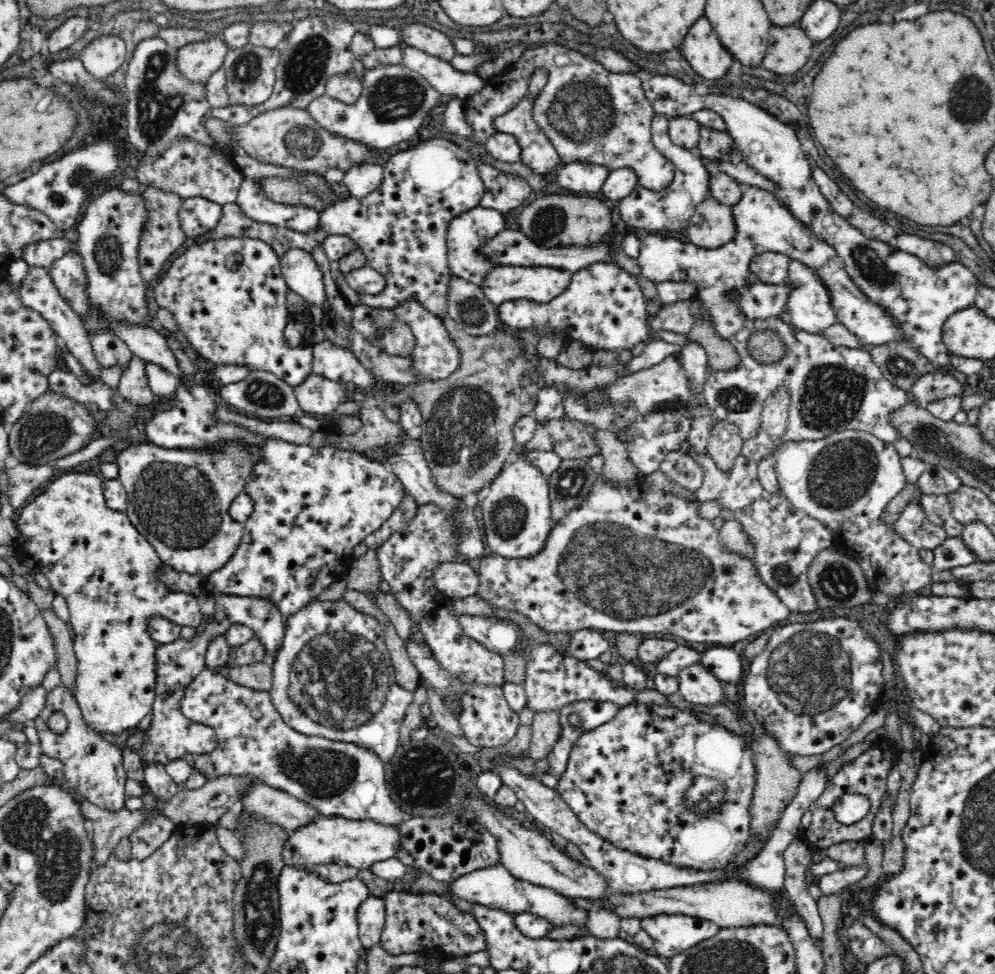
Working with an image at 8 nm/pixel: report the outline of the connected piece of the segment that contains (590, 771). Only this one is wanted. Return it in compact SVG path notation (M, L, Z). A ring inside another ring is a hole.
M632 702L628 706L623 706L622 708L619 708L618 714L608 722L605 722L604 724L601 724L600 726L597 726L595 729L592 729L591 731L586 731L583 735L580 735L574 743L574 746L572 747L569 761L566 767L566 770L562 773L562 776L559 776L558 781L558 789L557 793L566 801L566 804L569 806L569 808L576 814L577 820L580 820L582 824L586 827L586 829L592 831L592 833L596 833L598 837L602 837L602 839L610 842L610 844L616 846L616 848L620 850L630 851L632 853L636 853L636 855L644 857L644 858L654 858L656 860L662 860L662 862L666 864L670 864L674 867L678 867L680 869L694 869L696 871L702 870L702 871L713 871L718 870L730 866L736 860L736 856L744 850L744 846L747 845L747 842L749 841L749 835L750 835L750 798L752 797L752 790L754 790L754 759L752 759L752 751L750 751L750 748L748 748L747 744L747 738L745 736L739 736L736 735L736 733L730 731L726 727L723 727L722 725L712 725L710 723L698 721L694 715L690 715L690 713L686 713L686 711L682 711L678 709L678 707L674 706L658 706L655 703L636 703ZM686 790L688 790L688 806L690 808L694 808L694 806L698 806L700 810L710 810L710 808L716 808L716 810L710 810L708 814L704 814L704 812L698 812L698 810L686 810L686 802L684 802L684 796L686 796Z

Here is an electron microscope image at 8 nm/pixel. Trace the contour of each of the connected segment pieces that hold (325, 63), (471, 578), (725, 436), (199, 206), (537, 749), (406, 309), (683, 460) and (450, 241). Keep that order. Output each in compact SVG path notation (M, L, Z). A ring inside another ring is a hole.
M330 16L297 18L291 24L291 31L280 47L282 57L280 57L280 66L276 70L277 80L270 99L266 100L264 104L213 108L209 115L237 127L248 126L264 111L271 111L280 107L294 107L304 110L310 105L310 102L325 95L325 87L331 77L352 71L352 60L355 60L355 57L350 52L349 46L356 33L356 27L352 26L350 22L342 22L330 18Z
M472 563L442 564L434 574L437 588L450 600L477 595L479 579Z
M717 421L707 440L707 454L720 471L732 470L738 456L742 454L746 442L738 432L738 427L728 421Z
M186 198L182 199L178 220L186 238L196 238L212 232L220 222L223 212L222 205L206 198Z
M540 710L534 712L532 723L530 758L542 760L546 758L554 745L559 741L563 729L562 722L559 721L558 710Z
M409 304L396 307L393 313L407 325L410 325L414 337L416 337L416 347L411 354L411 361L417 374L422 378L429 378L430 381L448 378L461 365L460 349L450 337L444 323L436 314L426 310L421 304Z
M680 450L668 453L661 462L660 469L669 480L692 491L700 488L705 475L702 465Z
M476 206L472 210L460 213L448 224L446 230L446 246L448 250L447 263L451 274L455 274L469 283L483 288L486 275L494 268L500 266L485 256L481 248L491 240L493 236L499 235L505 228L506 218L498 210L486 209Z

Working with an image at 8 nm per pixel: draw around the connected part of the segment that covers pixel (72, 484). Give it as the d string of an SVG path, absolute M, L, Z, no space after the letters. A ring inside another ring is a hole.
M81 469L64 471L59 478L48 483L44 491L39 493L34 500L30 501L24 507L21 507L15 516L18 518L15 527L20 533L13 544L17 552L17 559L25 567L34 570L35 573L46 575L46 578L50 581L51 588L66 600L68 609L70 610L69 622L72 624L72 628L74 628L75 632L73 647L78 659L75 697L81 708L83 719L92 729L99 732L112 732L112 734L120 734L120 732L124 732L126 728L136 726L142 718L146 718L146 716L151 713L153 702L156 698L155 681L157 672L155 672L155 669L157 668L157 663L156 659L154 659L154 650L156 650L158 643L150 639L150 635L148 635L148 631L146 631L146 626L148 626L146 620L159 615L160 617L171 620L173 623L179 624L181 627L190 626L190 628L196 629L203 618L197 598L190 594L183 594L182 592L171 592L170 589L166 589L163 584L159 584L159 580L157 580L157 569L162 567L163 563L159 560L158 553L156 553L154 548L146 541L145 536L136 531L136 527L130 523L130 519L128 519L126 513L113 511L106 506L103 495L103 481L96 475L85 473Z

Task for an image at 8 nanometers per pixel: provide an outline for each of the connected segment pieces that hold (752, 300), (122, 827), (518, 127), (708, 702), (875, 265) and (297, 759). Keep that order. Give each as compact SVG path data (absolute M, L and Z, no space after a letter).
M752 281L739 298L740 308L750 320L778 317L785 309L791 288L787 283L766 284Z
M81 800L80 806L82 816L89 822L94 847L88 874L89 881L98 869L105 867L106 861L114 853L120 840L128 838L140 824L144 823L145 814L141 810L108 811L86 800Z
M544 69L538 70L538 72L532 76L532 82L523 94L520 104L512 110L509 110L504 116L496 118L493 125L497 132L504 132L516 138L521 148L521 162L528 166L528 168L531 168L531 170L541 172L541 174L550 172L550 170L560 162L561 158L555 146L550 143L550 139L546 137L546 133L542 131L542 127L538 126L538 123L534 121L533 106L536 104L536 98L538 98L542 90L546 88L546 84L548 84L547 71Z
M701 664L682 670L677 676L682 698L706 707L724 704L722 684Z
M670 75L648 76L644 78L642 89L655 114L662 114L666 117L686 117L697 110L706 108L717 112L726 124L726 133L733 138L733 142L739 148L739 152L743 156L743 162L751 166L756 172L778 183L780 192L776 192L776 199L786 205L787 209L798 220L809 226L818 238L821 238L836 249L855 285L872 302L885 308L885 311L889 312L897 320L899 328L902 329L903 335L906 336L906 341L913 348L942 369L948 370L950 353L948 353L949 350L943 342L943 326L946 319L951 317L952 314L975 306L979 281L974 277L972 271L968 270L959 260L952 260L952 262L948 262L944 266L928 266L915 254L904 252L896 246L890 246L888 242L878 238L872 239L864 236L846 218L840 216L821 194L814 179L812 179L812 169L810 168L810 162L808 162L808 154L802 150L794 130L781 120L776 120L770 113L764 112L764 109L754 106L754 103L746 102L744 99L733 98L733 96L724 94L723 91L719 94L711 92L705 94L706 96L700 96L701 90L704 90L702 86L700 88L690 86L690 82L686 84L686 82L678 80L676 76Z
M205 666L183 694L181 711L188 720L212 727L217 734L215 749L196 755L192 766L193 770L200 771L207 780L224 774L251 774L263 780L266 785L307 802L326 817L345 817L358 821L367 819L395 827L407 820L403 806L389 796L383 760L377 754L363 746L358 748L357 744L348 744L350 748L336 748L336 742L332 742L334 750L320 750L320 738L298 733L284 723L282 715L276 710L266 691L253 691L246 686L239 686L231 682L223 672Z

